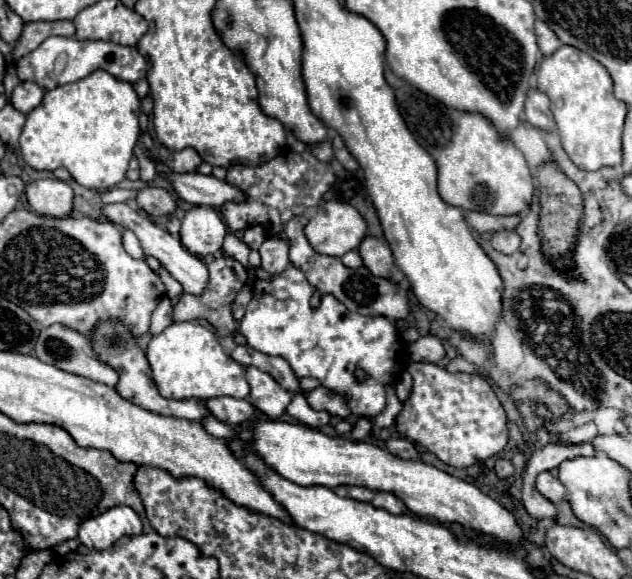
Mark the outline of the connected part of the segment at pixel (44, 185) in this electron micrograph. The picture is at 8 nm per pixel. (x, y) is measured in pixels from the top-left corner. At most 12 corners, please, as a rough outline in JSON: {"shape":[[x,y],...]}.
{"shape":[[44,178],[26,188],[36,214],[72,214],[74,192],[62,180]]}

